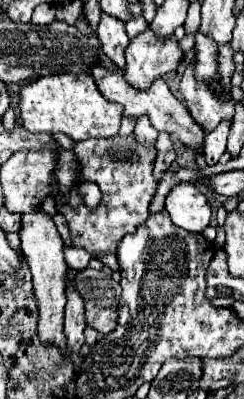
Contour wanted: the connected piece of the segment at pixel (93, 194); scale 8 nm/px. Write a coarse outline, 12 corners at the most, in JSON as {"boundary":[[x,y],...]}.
{"boundary":[[95,182],[79,184],[77,192],[91,210],[101,204],[103,194]]}

